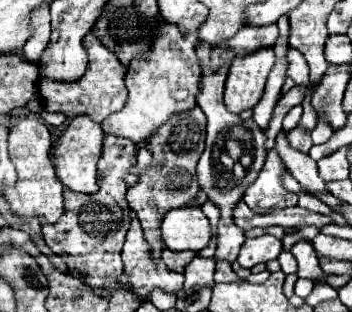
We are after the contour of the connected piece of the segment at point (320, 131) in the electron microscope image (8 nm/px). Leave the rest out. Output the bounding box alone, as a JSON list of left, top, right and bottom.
[311,121,333,143]

